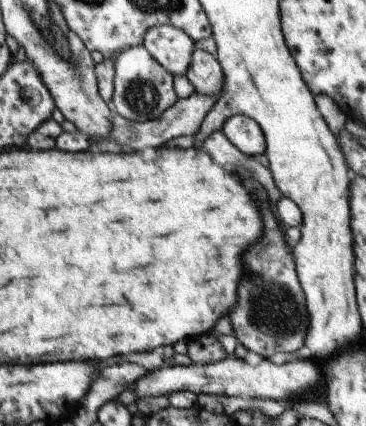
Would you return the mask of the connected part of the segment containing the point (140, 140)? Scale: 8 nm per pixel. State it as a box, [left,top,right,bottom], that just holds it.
[108,92,218,151]

